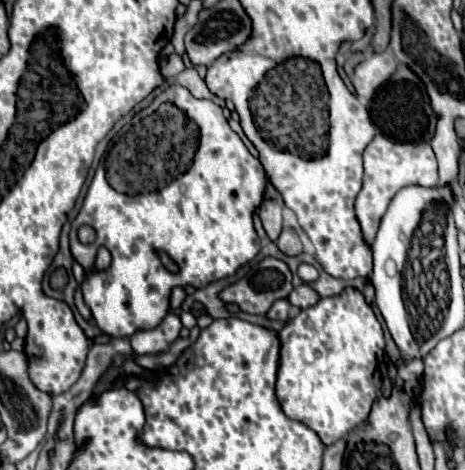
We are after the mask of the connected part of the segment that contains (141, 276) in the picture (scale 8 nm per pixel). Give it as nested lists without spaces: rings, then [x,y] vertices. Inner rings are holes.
[[[174,84],[166,87],[156,99],[136,115],[144,119],[158,109],[158,103],[178,103],[194,123],[198,123],[198,131],[202,131],[202,143],[198,143],[198,155],[194,155],[194,167],[182,175],[182,179],[174,179],[170,187],[162,187],[162,191],[150,191],[150,195],[138,195],[138,199],[130,199],[130,195],[118,195],[110,183],[106,183],[106,163],[96,169],[96,175],[88,187],[84,205],[76,219],[72,221],[69,233],[70,251],[72,257],[86,269],[88,277],[84,279],[82,293],[84,301],[92,311],[96,325],[108,333],[110,337],[130,337],[134,331],[144,331],[150,327],[158,327],[170,309],[170,291],[172,287],[192,285],[196,289],[206,287],[212,281],[234,275],[242,265],[252,261],[260,251],[260,241],[256,229],[252,225],[254,209],[262,201],[262,193],[266,187],[266,173],[262,163],[250,155],[242,139],[230,129],[222,107],[206,99],[194,99],[188,89]],[[80,225],[92,225],[96,229],[96,241],[92,245],[82,245],[76,237],[76,229]],[[98,247],[106,247],[112,253],[112,265],[108,271],[92,273],[94,255]],[[158,251],[166,251],[180,267],[182,273],[168,273],[162,265]]]

